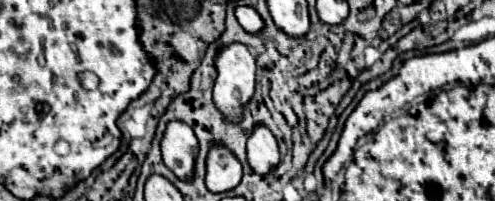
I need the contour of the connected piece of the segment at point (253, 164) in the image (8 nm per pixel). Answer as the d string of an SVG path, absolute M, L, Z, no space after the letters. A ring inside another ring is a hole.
M254 124L250 138L246 142L246 150L248 150L248 164L256 174L268 174L280 162L276 138L262 124Z

